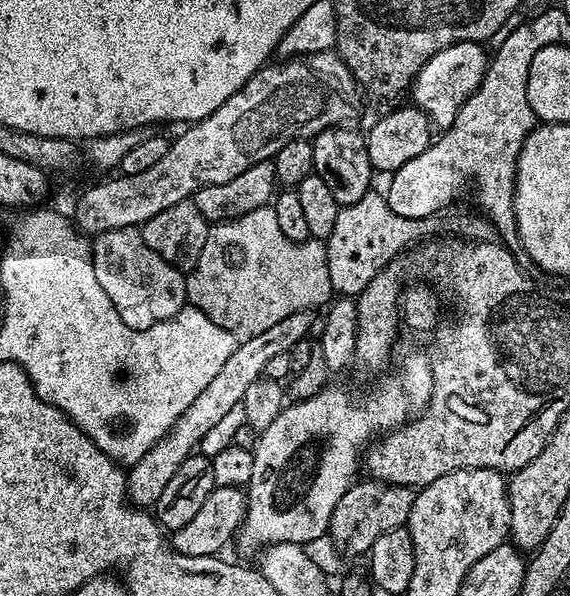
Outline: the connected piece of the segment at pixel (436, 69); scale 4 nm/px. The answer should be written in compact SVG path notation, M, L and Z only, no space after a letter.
M471 41L447 45L447 49L435 53L435 57L431 57L431 61L427 61L427 65L423 65L423 69L419 69L419 73L413 78L412 106L419 108L434 128L449 127L451 121L455 121L457 110L465 104L467 97L471 97L471 93L479 89L489 67L490 56L487 51L485 55L485 49L482 44Z

